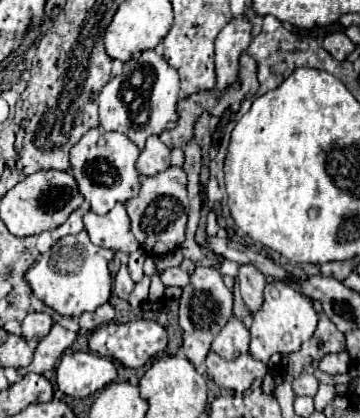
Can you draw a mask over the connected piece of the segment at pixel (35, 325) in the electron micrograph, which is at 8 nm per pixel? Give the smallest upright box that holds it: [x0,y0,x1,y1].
[22,313,52,341]

